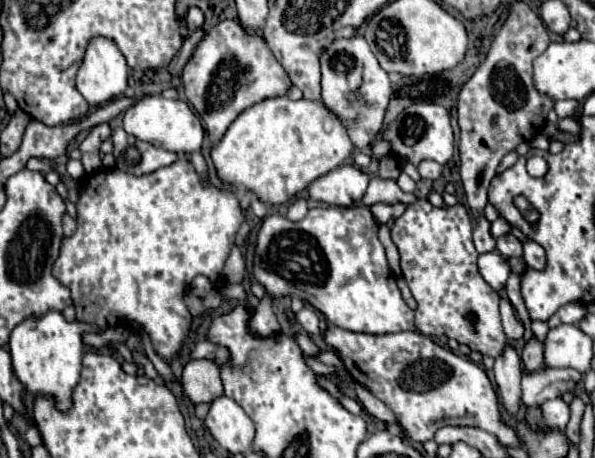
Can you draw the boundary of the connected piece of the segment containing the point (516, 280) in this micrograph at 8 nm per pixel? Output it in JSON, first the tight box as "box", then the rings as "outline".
{"box":[507,273,531,340],"outline":[[[511,273],[507,280],[507,296],[517,312],[517,316],[521,318],[523,326],[525,326],[525,340],[529,340],[531,336],[531,318],[529,318],[529,312],[527,312],[527,306],[523,302],[523,296],[521,296],[521,274]]]}

